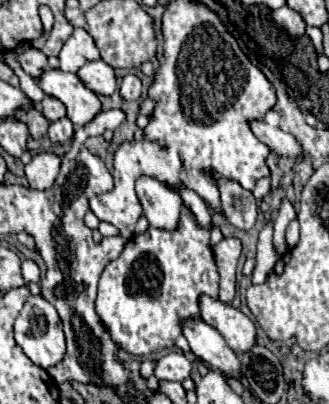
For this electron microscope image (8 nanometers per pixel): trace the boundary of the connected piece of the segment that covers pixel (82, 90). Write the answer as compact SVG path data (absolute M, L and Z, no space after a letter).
M48 68L36 78L44 94L58 98L68 108L68 118L76 126L88 124L102 108L98 96L88 90L76 74L64 74L60 68Z

